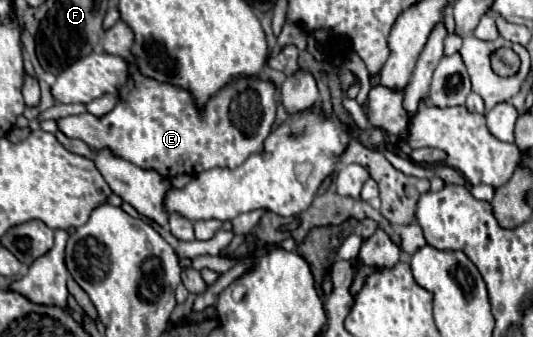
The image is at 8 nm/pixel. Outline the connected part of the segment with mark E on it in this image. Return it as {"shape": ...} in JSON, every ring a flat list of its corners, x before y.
{"shape":[[134,69,134,79,130,77,128,83,120,89,120,101,108,115,104,115,102,119,96,119,90,113,64,117,64,119,58,119,58,129,66,137,82,139,92,149,108,147,118,157,124,157,126,161,136,163,142,169,156,169,162,177,172,179,180,173,196,175,196,173,202,173,202,171,214,169,214,167,234,169,234,167,242,165,252,153,262,151,262,143,268,137,268,133,274,125,274,117,276,117,276,99,274,97,276,97,276,89,268,79,244,77,244,79,232,81,226,87,222,87,218,91,218,95,206,103,204,111,198,113,194,99,188,91,148,79]]}

